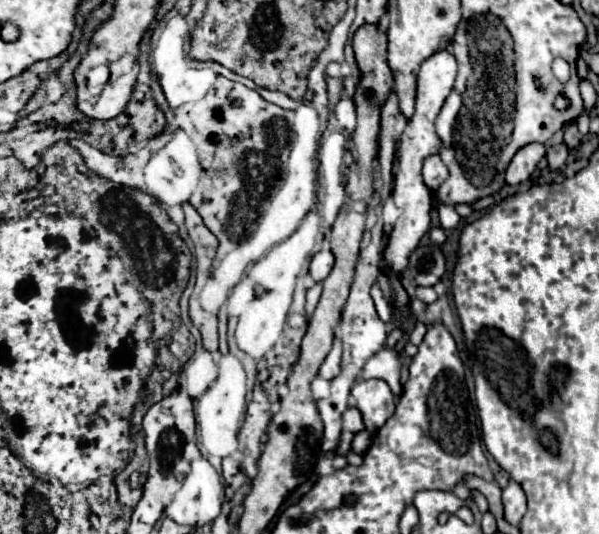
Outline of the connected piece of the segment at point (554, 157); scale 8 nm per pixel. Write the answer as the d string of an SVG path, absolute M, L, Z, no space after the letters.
M561 143L559 145L553 146L548 151L547 161L549 163L550 170L560 170L565 166L565 162L569 155L569 149Z

